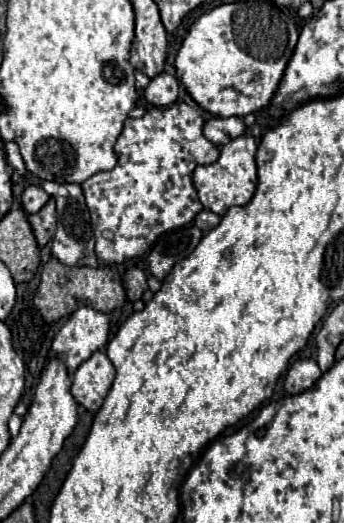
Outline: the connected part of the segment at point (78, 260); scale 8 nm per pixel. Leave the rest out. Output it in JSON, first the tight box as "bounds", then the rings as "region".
{"bounds":[52,185,96,267],"region":[[[54,185],[54,199],[56,199],[56,211],[58,211],[58,229],[52,239],[52,255],[62,261],[64,265],[88,265],[96,267],[96,255],[94,255],[94,233],[90,225],[90,213],[84,201],[84,193],[80,185]]]}

